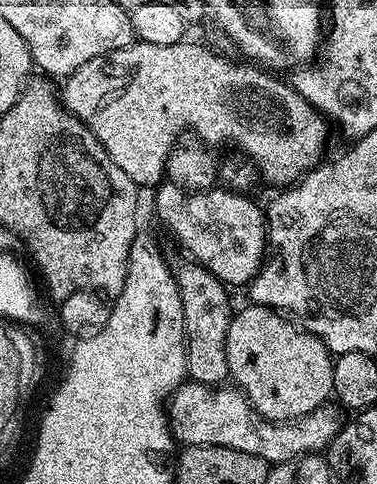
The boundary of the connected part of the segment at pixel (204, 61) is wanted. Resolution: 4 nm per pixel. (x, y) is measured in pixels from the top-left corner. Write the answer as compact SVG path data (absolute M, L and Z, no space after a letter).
M135 40L130 46L124 47L123 50L113 50L111 54L104 56L96 56L92 60L88 60L88 64L80 64L80 68L76 72L72 72L65 79L64 85L61 87L60 97L63 106L70 113L75 114L85 126L96 136L96 140L100 140L100 144L104 144L104 148L108 152L108 156L112 156L112 160L116 160L116 165L122 171L128 172L130 179L134 181L139 188L154 188L159 185L167 177L166 163L169 161L171 154L174 153L179 145L182 133L186 129L190 129L197 141L211 147L218 146L235 146L238 150L243 150L247 154L249 161L255 171L270 186L278 186L277 188L289 188L310 173L315 166L323 161L322 149L326 146L326 126L327 119L323 118L312 104L308 104L308 100L304 100L304 96L300 96L300 92L294 90L293 85L289 81L281 82L281 77L275 76L273 73L267 72L265 69L259 68L254 64L247 64L245 61L233 62L230 58L225 58L222 54L217 54L214 50L205 50L202 46L197 46L191 40L183 40L176 44L148 44L147 42L139 42Z

